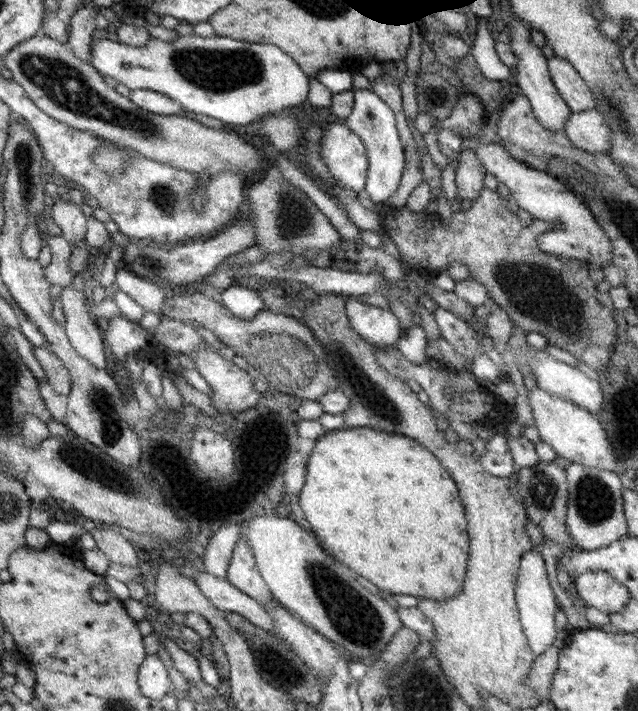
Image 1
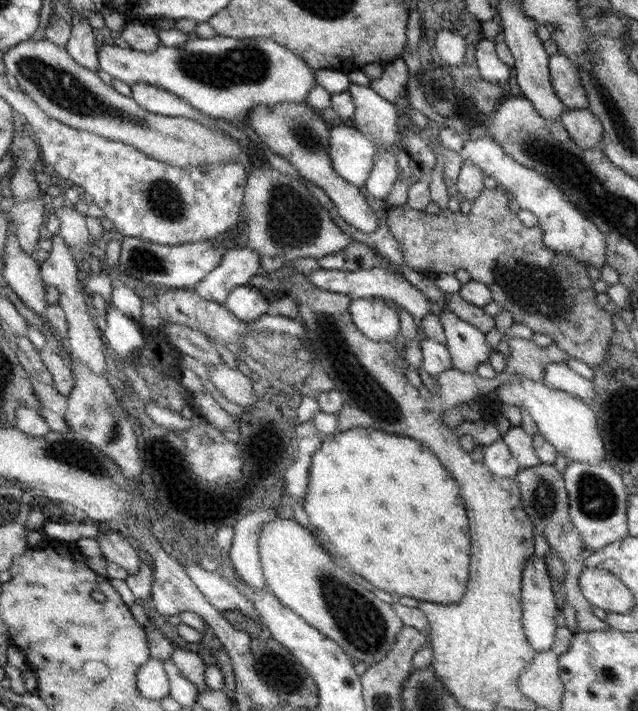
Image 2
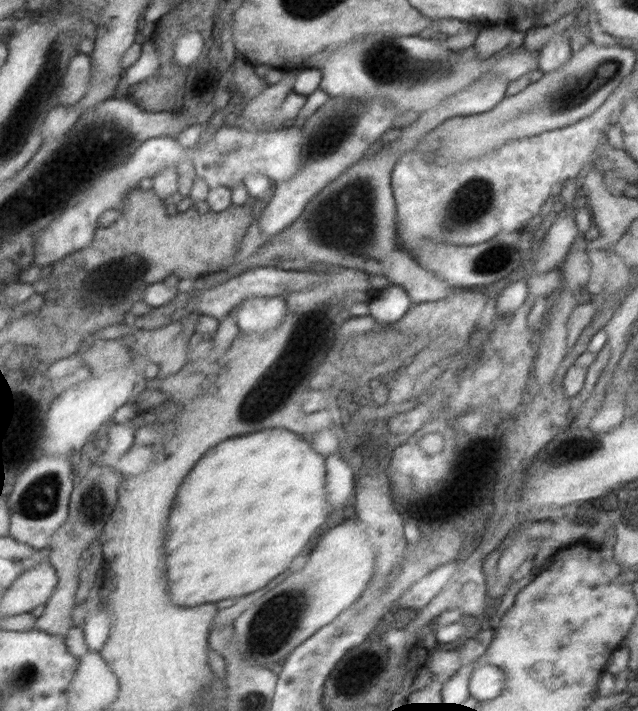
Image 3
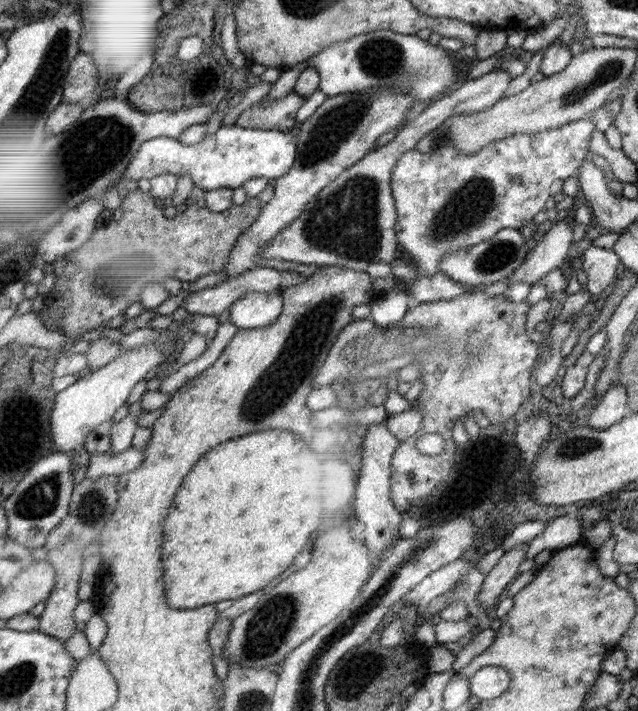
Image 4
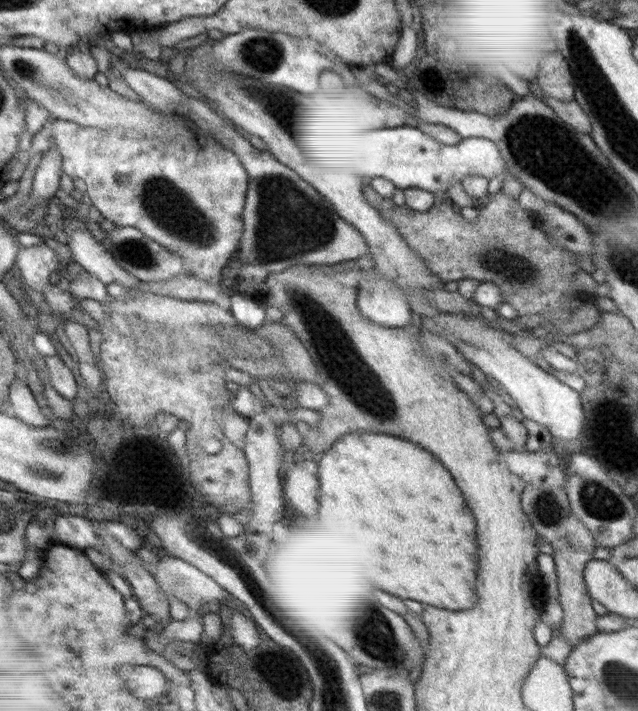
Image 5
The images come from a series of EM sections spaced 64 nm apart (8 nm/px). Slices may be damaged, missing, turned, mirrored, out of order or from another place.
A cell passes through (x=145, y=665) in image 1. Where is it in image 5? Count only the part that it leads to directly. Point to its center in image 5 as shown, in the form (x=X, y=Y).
(x=141, y=682)

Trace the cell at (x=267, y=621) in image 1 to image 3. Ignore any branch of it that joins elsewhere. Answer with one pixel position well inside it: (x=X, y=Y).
(x=420, y=595)

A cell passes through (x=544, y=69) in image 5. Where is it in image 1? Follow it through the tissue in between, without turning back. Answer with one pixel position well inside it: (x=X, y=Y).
(x=572, y=90)

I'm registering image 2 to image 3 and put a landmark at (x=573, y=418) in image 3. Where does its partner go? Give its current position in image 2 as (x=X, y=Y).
(x=64, y=418)

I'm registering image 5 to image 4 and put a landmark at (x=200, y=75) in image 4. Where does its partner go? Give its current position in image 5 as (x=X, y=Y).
(x=437, y=75)

